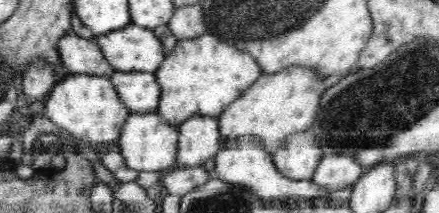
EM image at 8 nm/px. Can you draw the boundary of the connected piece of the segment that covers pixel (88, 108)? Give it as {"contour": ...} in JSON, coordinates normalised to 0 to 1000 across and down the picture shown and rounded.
{"contour":[[[164,347],[134,380],[107,455],[100,479],[105,554],[123,573],[139,620],[162,629],[189,681],[223,709],[244,709],[251,681],[271,662],[280,582],[296,535],[246,362]]]}

